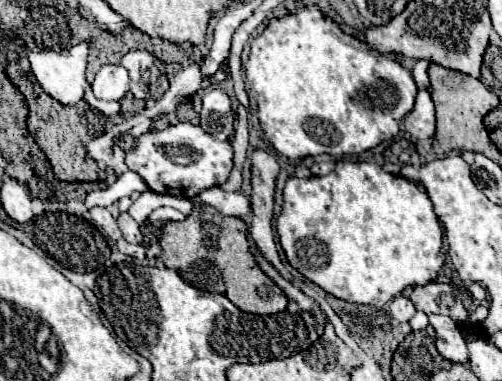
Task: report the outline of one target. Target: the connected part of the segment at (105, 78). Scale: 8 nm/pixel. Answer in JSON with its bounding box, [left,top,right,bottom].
[91,65,129,101]

